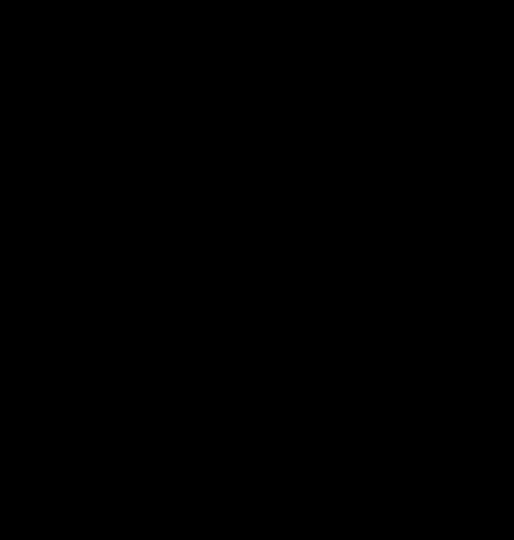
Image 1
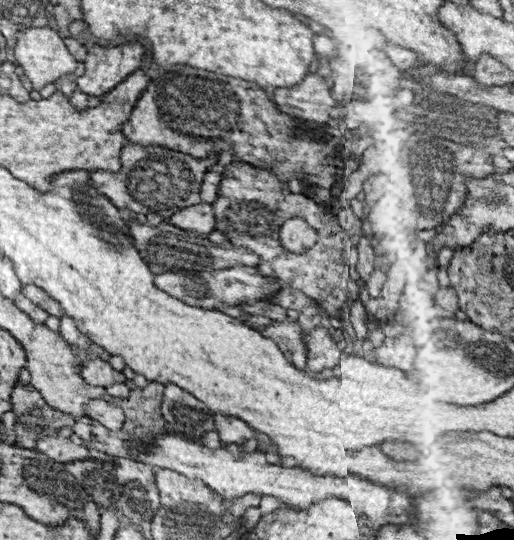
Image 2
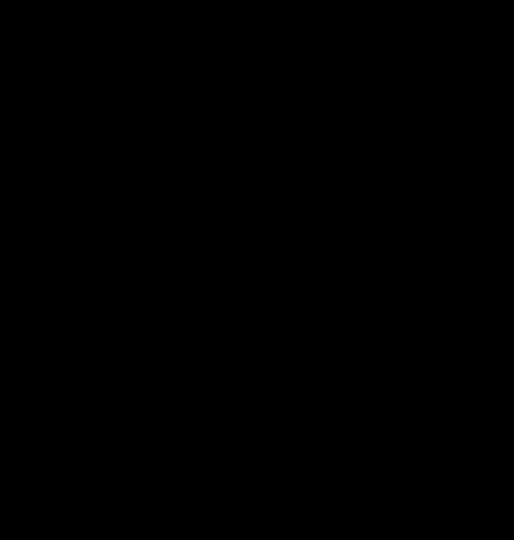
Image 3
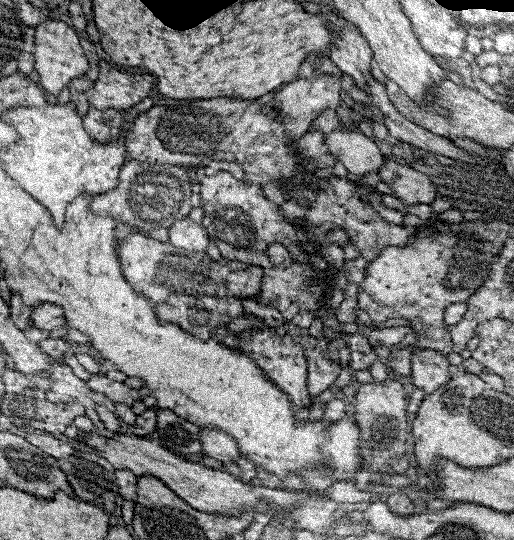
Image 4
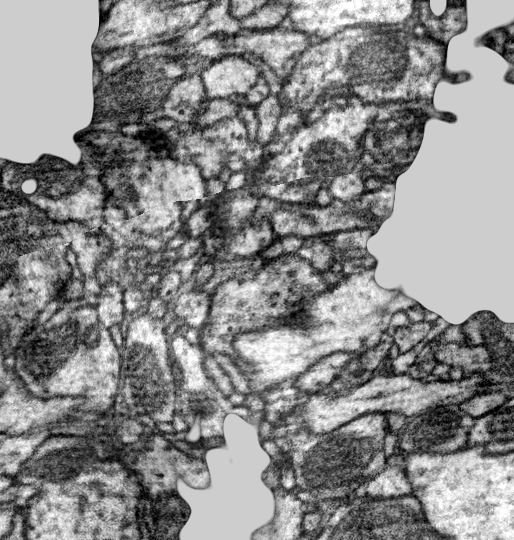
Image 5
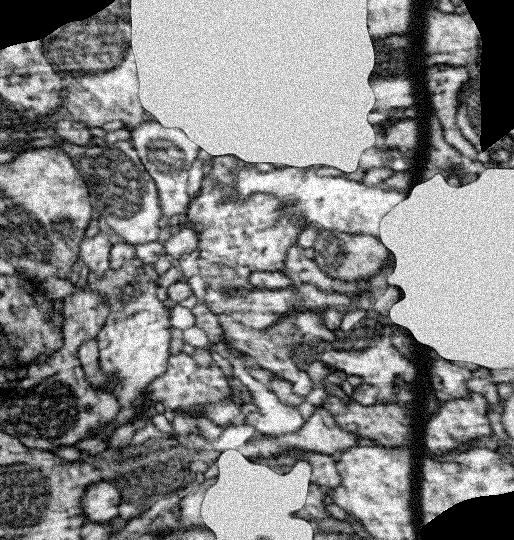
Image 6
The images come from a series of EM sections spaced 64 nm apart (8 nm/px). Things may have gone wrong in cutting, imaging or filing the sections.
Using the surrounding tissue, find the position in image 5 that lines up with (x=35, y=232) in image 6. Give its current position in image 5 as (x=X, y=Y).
(x=72, y=343)

